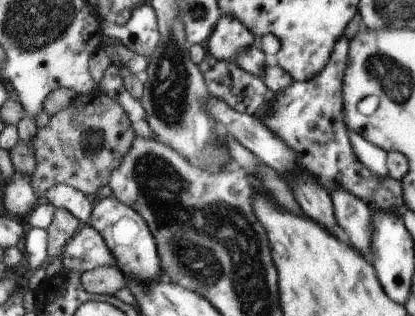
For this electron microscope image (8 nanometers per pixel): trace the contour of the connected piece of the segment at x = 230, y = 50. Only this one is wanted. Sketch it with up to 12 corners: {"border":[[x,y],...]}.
{"border":[[233,16],[217,20],[207,52],[233,62],[257,46],[251,32]]}

